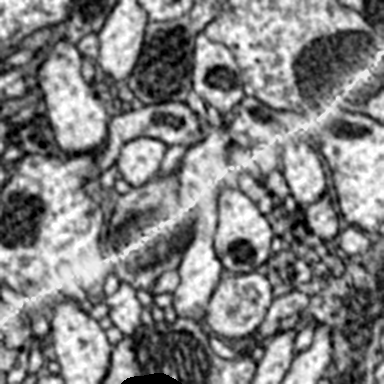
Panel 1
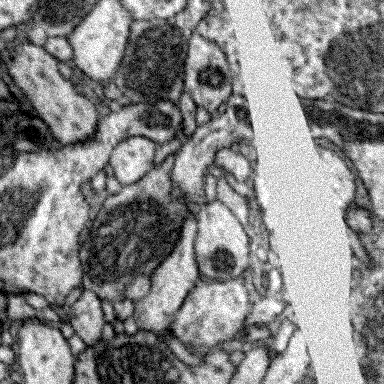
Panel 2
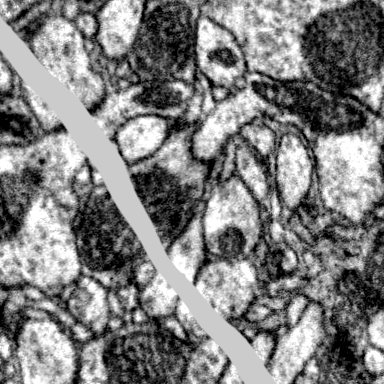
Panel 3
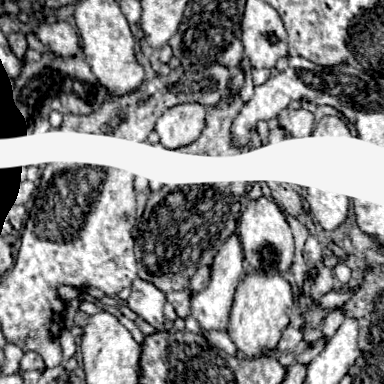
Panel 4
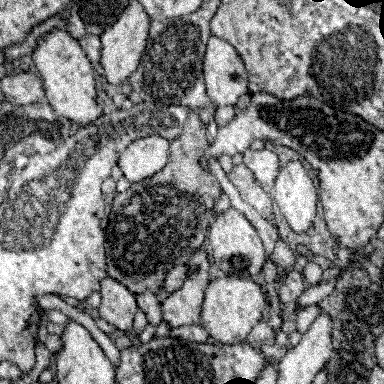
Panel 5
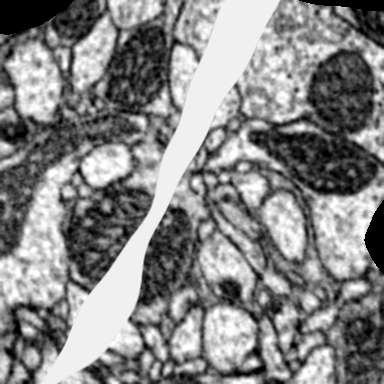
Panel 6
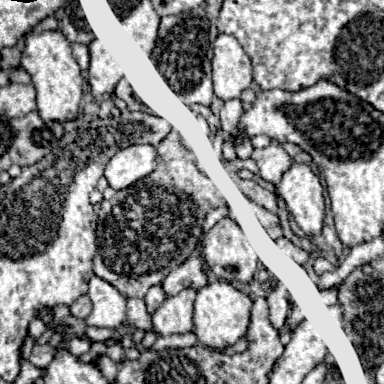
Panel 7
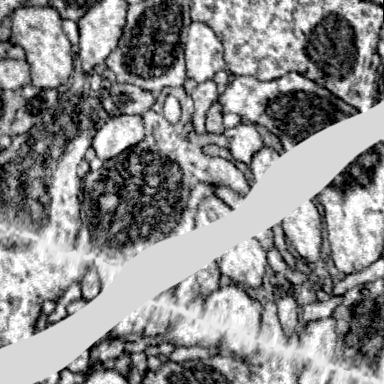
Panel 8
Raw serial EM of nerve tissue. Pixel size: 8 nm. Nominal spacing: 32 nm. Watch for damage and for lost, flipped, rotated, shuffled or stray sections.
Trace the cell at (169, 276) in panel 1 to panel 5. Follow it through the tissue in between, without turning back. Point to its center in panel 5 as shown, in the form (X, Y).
(176, 280)

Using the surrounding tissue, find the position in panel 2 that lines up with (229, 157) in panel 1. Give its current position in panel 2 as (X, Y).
(213, 152)

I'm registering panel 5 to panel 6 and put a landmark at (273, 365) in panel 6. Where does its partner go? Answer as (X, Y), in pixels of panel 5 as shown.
(276, 336)

